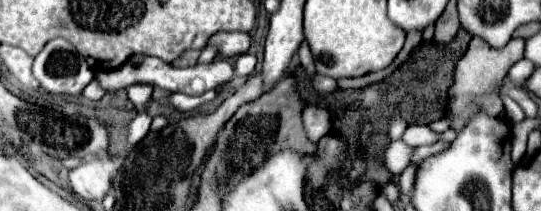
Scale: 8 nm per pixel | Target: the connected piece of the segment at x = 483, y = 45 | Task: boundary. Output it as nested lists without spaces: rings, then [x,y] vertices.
[[[472,39],[464,57],[456,63],[454,85],[450,87],[450,103],[448,113],[454,113],[452,129],[462,129],[476,109],[486,111],[488,115],[504,113],[504,103],[500,99],[500,87],[508,69],[524,57],[524,39],[510,39],[510,43],[502,49],[492,49],[484,39]]]

